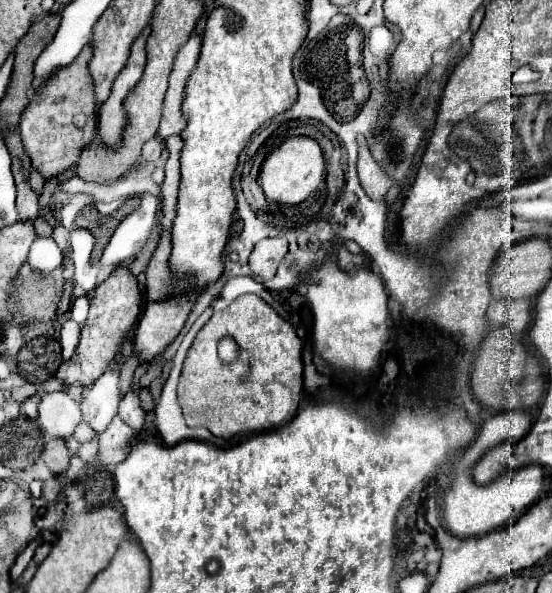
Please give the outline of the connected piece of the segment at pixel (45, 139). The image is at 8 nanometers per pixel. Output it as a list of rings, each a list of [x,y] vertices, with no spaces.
[[[87,45],[85,51],[69,67],[57,71],[43,89],[35,91],[21,115],[19,133],[25,153],[31,159],[31,167],[39,171],[45,179],[53,179],[67,169],[75,169],[81,151],[95,141],[97,119],[93,83],[87,69],[89,59],[91,45]]]

